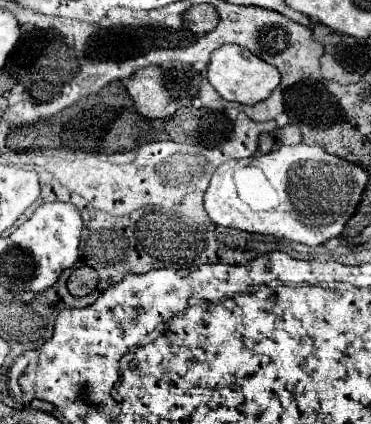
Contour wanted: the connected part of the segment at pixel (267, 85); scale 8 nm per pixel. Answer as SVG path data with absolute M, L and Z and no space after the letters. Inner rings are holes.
M226 44L212 54L212 60L208 64L208 80L224 100L252 106L272 94L272 90L280 84L280 72L274 66L256 58L250 50Z

